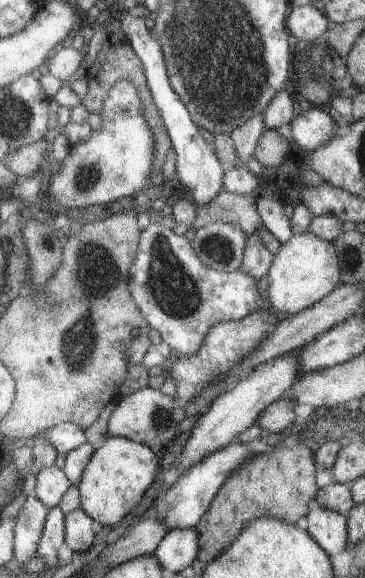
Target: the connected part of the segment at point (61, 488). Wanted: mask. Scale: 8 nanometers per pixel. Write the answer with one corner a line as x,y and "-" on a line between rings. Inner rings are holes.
52,465
41,469
35,475
34,491
36,496
48,509
57,505
70,482
66,479
63,471

